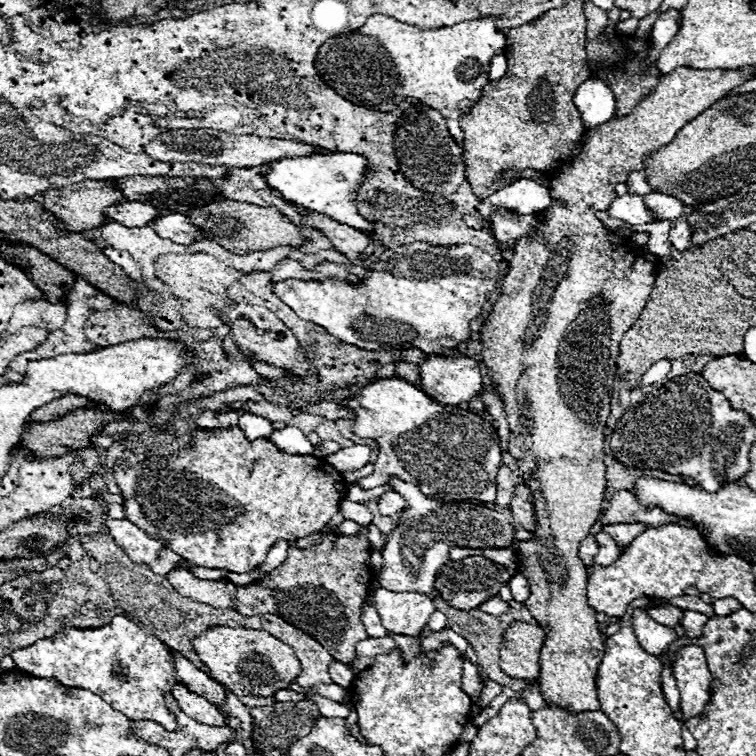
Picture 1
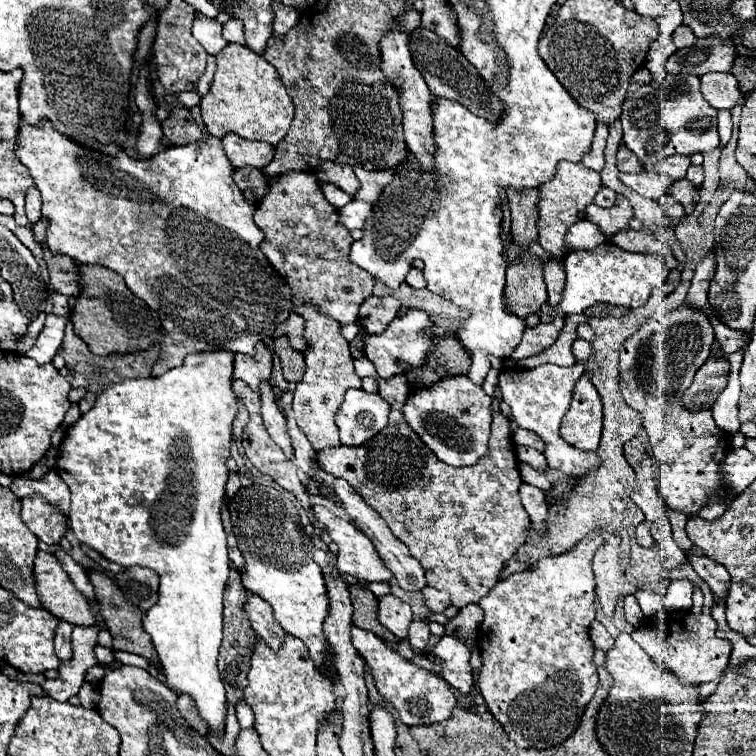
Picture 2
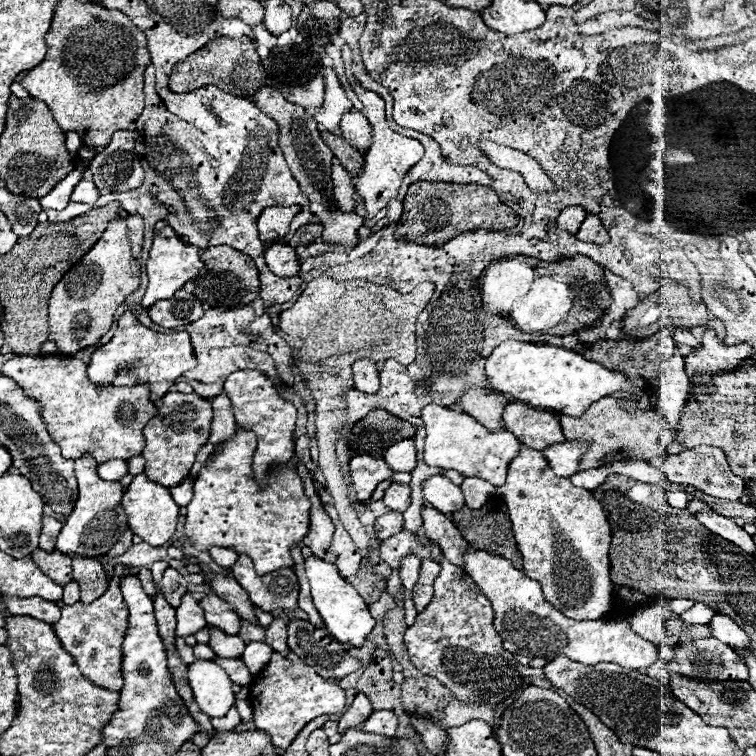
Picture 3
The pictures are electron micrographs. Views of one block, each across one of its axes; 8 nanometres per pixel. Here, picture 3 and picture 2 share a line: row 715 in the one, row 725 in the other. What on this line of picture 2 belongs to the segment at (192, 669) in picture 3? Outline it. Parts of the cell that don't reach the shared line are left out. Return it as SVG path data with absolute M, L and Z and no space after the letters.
M200 352L186 356L184 364L178 368L168 370L166 374L158 378L140 378L140 380L124 380L120 384L108 386L94 402L94 406L82 414L76 424L72 424L66 430L66 436L62 440L62 446L58 448L58 462L56 462L56 474L68 484L72 492L72 510L70 510L70 526L76 534L76 538L100 552L104 558L110 562L116 562L120 566L142 566L150 568L158 574L160 578L160 588L158 588L158 602L144 612L142 616L142 626L152 638L152 646L158 654L158 660L162 664L162 676L166 686L176 690L178 694L188 694L200 712L200 718L208 724L208 734L214 734L216 738L224 738L224 728L226 728L226 690L218 674L218 652L220 652L220 642L222 642L222 594L224 586L228 580L230 572L230 558L226 550L226 534L224 526L220 520L220 504L224 500L224 490L226 490L226 478L228 478L228 468L226 468L226 456L230 456L230 438L232 438L232 420L238 412L236 396L232 394L232 352Z

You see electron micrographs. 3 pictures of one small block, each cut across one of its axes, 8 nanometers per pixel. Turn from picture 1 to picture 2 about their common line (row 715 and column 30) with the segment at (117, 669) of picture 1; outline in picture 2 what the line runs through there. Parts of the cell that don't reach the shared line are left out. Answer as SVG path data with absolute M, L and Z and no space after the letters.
M197 105L190 110L196 124L202 128L202 140L198 140L196 144L186 144L186 146L168 146L166 150L162 150L160 154L156 154L152 160L136 160L138 166L134 166L134 176L130 172L130 164L124 164L124 152L116 154L116 156L108 156L96 150L90 150L74 140L70 140L68 136L60 134L54 124L44 118L38 126L30 126L24 118L20 118L20 126L18 126L18 140L16 140L16 156L18 160L30 170L36 188L42 194L42 214L50 218L50 228L46 232L46 246L52 252L60 252L66 254L70 258L74 258L76 262L82 264L100 264L106 266L114 272L118 272L126 286L138 296L142 298L152 310L156 310L160 314L162 320L162 328L164 328L164 342L160 344L160 356L152 366L152 376L160 376L170 368L176 368L184 362L184 358L188 354L198 354L198 352L214 352L214 350L230 350L230 352L242 352L252 356L254 354L254 346L256 342L260 342L262 338L270 336L278 324L282 324L290 310L292 310L292 294L288 292L288 286L284 284L284 280L280 280L280 276L274 272L274 268L268 264L266 256L258 250L260 242L264 240L264 234L260 232L260 228L254 224L252 216L254 216L254 204L244 202L240 188L234 184L232 180L232 172L234 166L230 164L230 160L226 158L222 144L216 136L212 136L202 120L200 106Z

